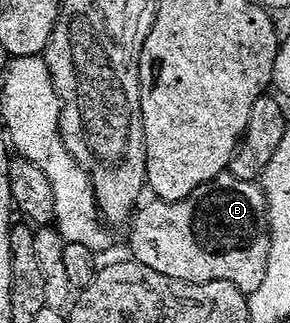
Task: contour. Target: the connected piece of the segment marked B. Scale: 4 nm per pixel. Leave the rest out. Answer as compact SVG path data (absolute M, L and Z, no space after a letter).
M225 170L210 182L198 186L198 190L186 194L186 198L152 198L149 201L149 204L141 203L130 220L132 229L128 232L128 248L132 251L129 252L131 259L142 266L150 266L150 270L158 270L158 274L186 282L221 280L238 286L238 290L245 294L258 290L266 274L272 235L268 232L268 203L263 187L257 181L234 178Z

